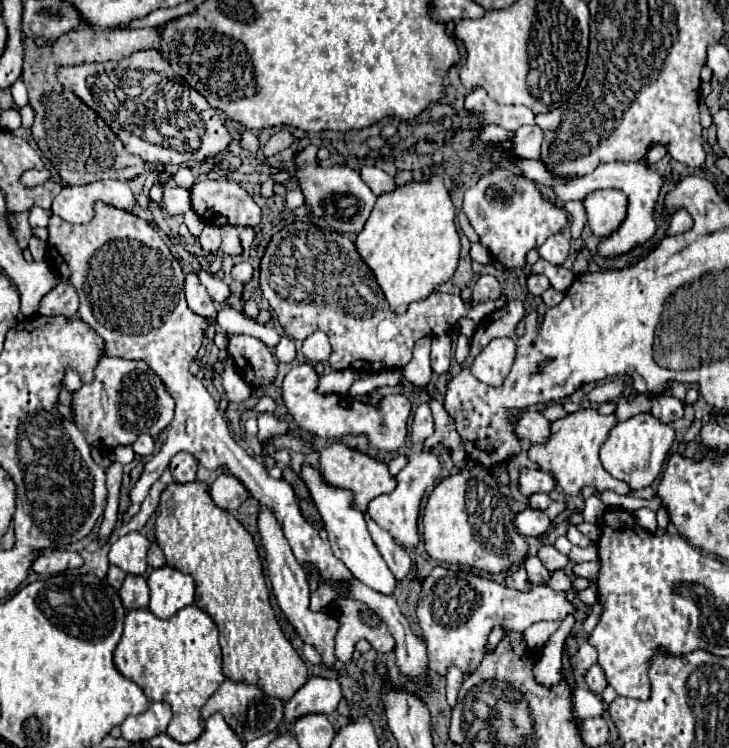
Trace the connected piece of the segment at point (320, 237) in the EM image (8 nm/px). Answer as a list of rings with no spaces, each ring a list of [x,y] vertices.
[[[301,221],[291,223],[273,235],[273,239],[261,259],[259,285],[261,285],[265,299],[277,313],[281,327],[295,341],[303,341],[317,329],[327,333],[331,347],[333,347],[333,353],[327,363],[333,369],[361,369],[361,371],[399,369],[405,363],[409,363],[413,345],[419,337],[445,335],[465,315],[469,319],[473,319],[475,323],[479,323],[481,319],[485,319],[485,315],[491,315],[495,309],[505,305],[505,297],[501,295],[497,301],[479,303],[477,307],[465,307],[465,301],[459,295],[441,293],[439,289],[435,289],[427,299],[411,303],[403,315],[397,315],[391,311],[381,287],[377,285],[373,271],[361,259],[355,243],[347,235],[337,233],[333,229],[321,229],[313,223],[301,223]]]

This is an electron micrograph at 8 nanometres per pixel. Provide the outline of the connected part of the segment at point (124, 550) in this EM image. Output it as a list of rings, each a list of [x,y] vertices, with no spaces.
[[[139,531],[127,533],[119,537],[109,551],[109,561],[117,567],[121,567],[125,573],[131,575],[143,575],[147,571],[147,549],[149,539],[141,535]]]

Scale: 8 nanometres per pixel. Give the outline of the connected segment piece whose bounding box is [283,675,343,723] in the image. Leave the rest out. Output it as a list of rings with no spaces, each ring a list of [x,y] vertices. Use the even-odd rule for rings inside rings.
[[[311,675],[309,681],[285,703],[285,721],[291,723],[297,715],[307,713],[331,713],[341,701],[341,685],[337,679]]]

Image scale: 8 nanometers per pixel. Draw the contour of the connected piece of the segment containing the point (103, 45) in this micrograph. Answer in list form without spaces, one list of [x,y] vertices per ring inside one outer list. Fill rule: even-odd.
[[[85,29],[85,31],[73,31],[73,35],[65,35],[65,39],[61,39],[61,43],[53,43],[53,47],[41,47],[41,51],[37,51],[37,47],[33,47],[33,43],[25,43],[25,65],[23,65],[23,79],[25,85],[29,89],[29,103],[35,109],[35,123],[31,127],[33,137],[39,145],[39,149],[43,151],[43,155],[51,161],[51,165],[57,169],[59,177],[61,177],[61,185],[63,187],[71,187],[71,185],[81,185],[81,183],[91,183],[93,179],[121,179],[121,181],[129,181],[135,179],[137,175],[141,175],[145,171],[145,161],[141,157],[129,155],[123,147],[121,141],[109,133],[107,127],[93,127],[93,115],[77,115],[75,113],[95,113],[89,107],[85,107],[85,103],[81,103],[81,99],[77,99],[73,93],[65,91],[65,87],[61,87],[61,83],[57,83],[55,71],[59,65],[73,65],[73,63],[91,63],[91,61],[105,61],[105,59],[123,59],[125,55],[131,55],[133,51],[141,51],[145,47],[159,47],[159,35],[155,29]]]

